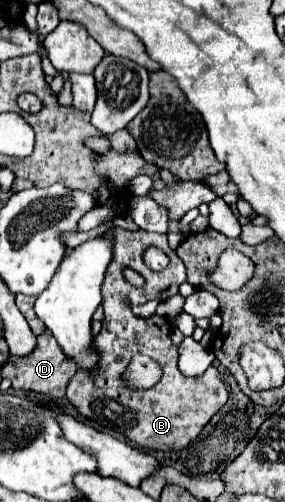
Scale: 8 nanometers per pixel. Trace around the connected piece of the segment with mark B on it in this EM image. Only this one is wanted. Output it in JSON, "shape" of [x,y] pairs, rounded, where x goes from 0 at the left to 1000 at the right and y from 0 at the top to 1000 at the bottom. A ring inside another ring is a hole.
{"shape":[[[382,452],[389,464],[404,468],[404,488],[396,488],[396,500],[404,500],[404,512],[375,536],[375,552],[361,560],[361,616],[368,616],[368,639],[361,639],[361,655],[354,663],[333,671],[333,699],[347,703],[347,743],[333,743],[333,751],[319,751],[319,743],[291,743],[291,735],[277,735],[242,767],[235,767],[235,795],[249,799],[249,807],[263,807],[263,815],[361,847],[361,851],[382,851],[382,855],[404,855],[418,859],[425,867],[439,867],[453,878],[481,882],[488,890],[502,894],[551,894],[551,898],[635,898],[649,894],[698,863],[705,855],[733,843],[733,835],[796,803],[796,775],[789,775],[789,763],[775,759],[775,747],[768,739],[740,727],[712,747],[698,751],[649,751],[635,747],[628,731],[621,731],[621,691],[607,687],[600,679],[600,643],[579,635],[579,631],[523,631],[523,635],[495,635],[495,631],[474,631],[460,624],[460,612],[467,608],[495,608],[523,596],[586,596],[600,588],[614,588],[628,580],[628,568],[649,560],[649,532],[642,532],[642,520],[621,512],[621,504],[586,488],[586,468],[558,468],[558,464],[516,464],[516,460],[474,460],[474,464],[453,464],[439,456],[418,456],[418,452]],[[523,492],[558,492],[586,512],[593,512],[593,528],[565,540],[565,544],[544,544],[537,536],[523,536],[502,520],[502,504],[509,496]],[[439,532],[460,532],[467,540],[481,540],[488,548],[502,548],[509,556],[509,568],[502,572],[467,572],[439,552],[432,552],[432,536]],[[474,703],[509,703],[516,711],[530,711],[537,719],[551,719],[572,735],[572,751],[565,751],[565,763],[530,771],[530,775],[509,775],[509,779],[467,779],[467,775],[446,775],[432,755],[425,755],[425,743],[439,739],[446,723],[460,719],[460,711]]]}

